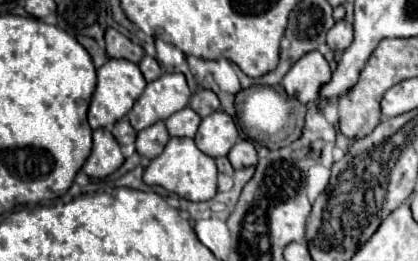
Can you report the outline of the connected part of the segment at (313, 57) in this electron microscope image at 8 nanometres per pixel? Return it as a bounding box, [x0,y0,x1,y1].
[281,51,331,103]

